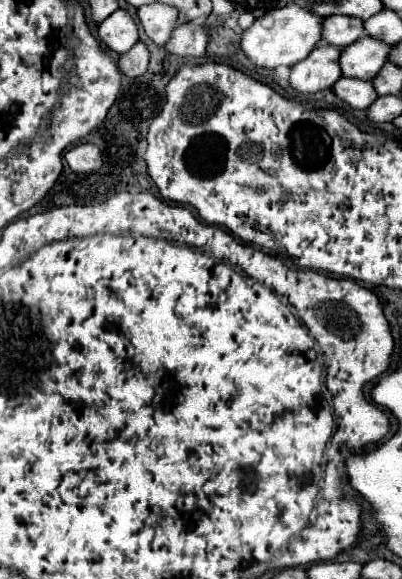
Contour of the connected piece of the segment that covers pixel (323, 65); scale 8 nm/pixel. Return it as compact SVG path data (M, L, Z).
M326 44L314 48L306 60L292 66L290 84L304 94L320 92L334 86L334 82L338 82L338 78L342 76L342 70L338 70L340 52L342 50L338 46Z

